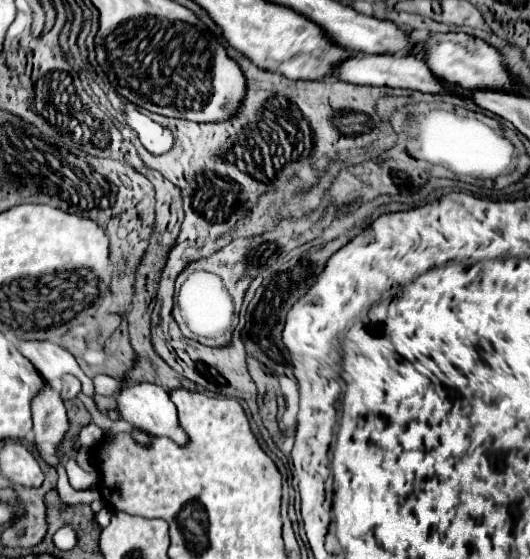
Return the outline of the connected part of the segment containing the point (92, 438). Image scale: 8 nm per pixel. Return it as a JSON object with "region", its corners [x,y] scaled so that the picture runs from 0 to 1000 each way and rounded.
{"region":[[[170,757],[158,764],[158,771],[151,771],[151,792],[158,800],[177,800],[192,785],[192,778],[196,778],[196,771],[181,757]]]}

